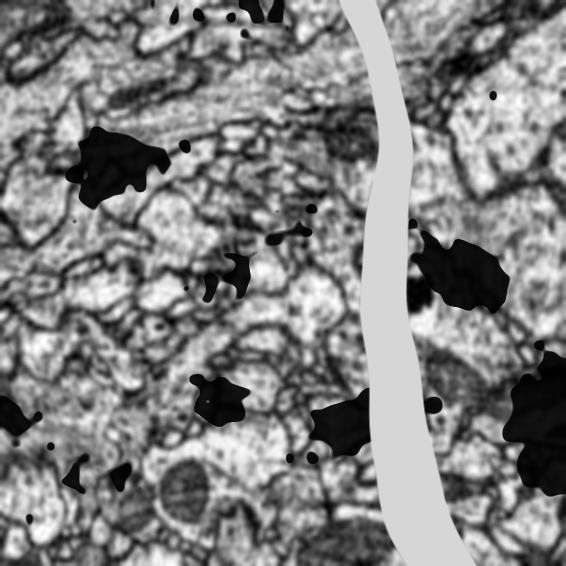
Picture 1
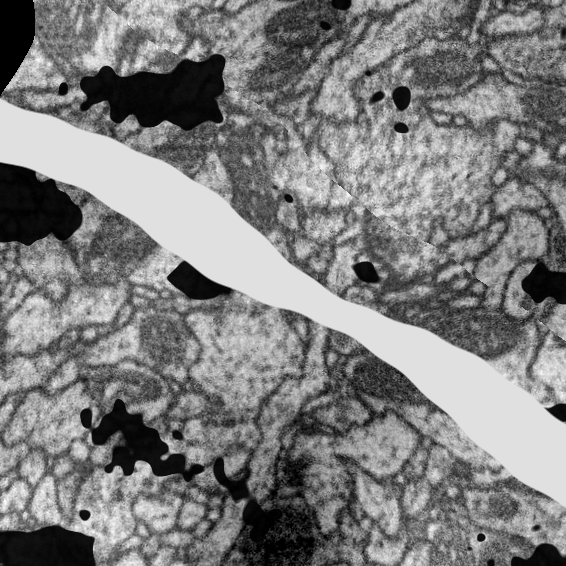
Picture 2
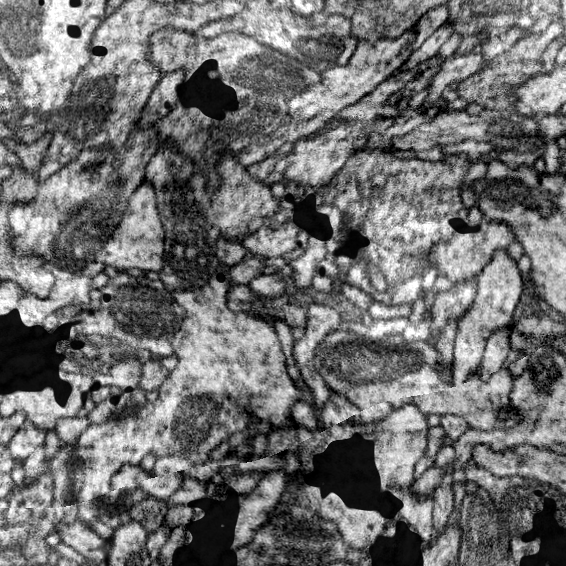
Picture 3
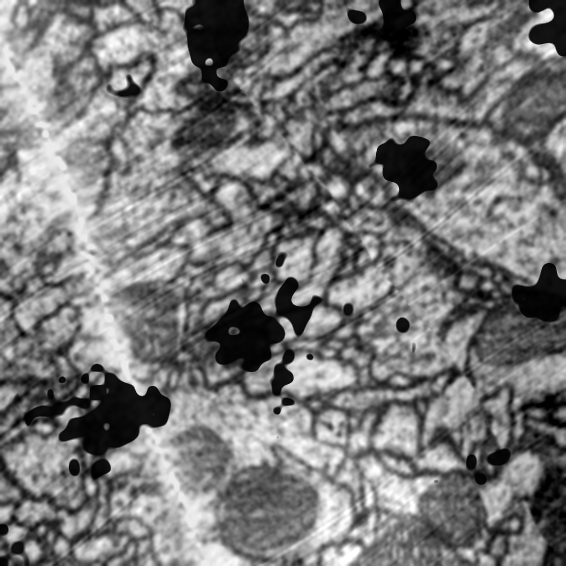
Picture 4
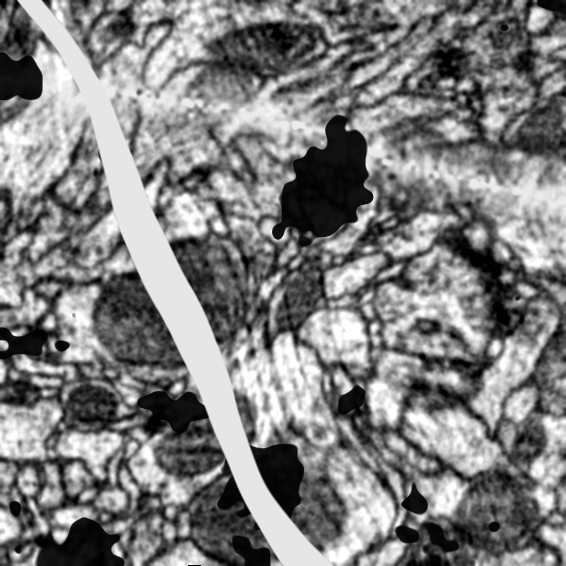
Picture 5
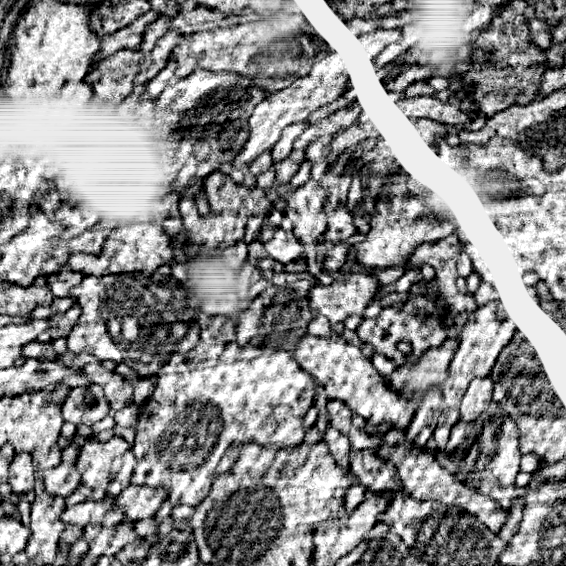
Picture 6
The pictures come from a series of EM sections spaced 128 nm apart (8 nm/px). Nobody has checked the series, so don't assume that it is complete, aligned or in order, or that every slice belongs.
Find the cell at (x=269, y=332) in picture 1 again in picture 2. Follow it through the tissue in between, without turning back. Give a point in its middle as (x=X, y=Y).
(x=517, y=194)

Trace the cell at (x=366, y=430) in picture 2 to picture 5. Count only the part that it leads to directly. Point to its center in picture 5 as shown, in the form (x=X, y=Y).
(x=309, y=512)

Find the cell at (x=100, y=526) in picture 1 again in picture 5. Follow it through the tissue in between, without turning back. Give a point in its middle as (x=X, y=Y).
(x=116, y=500)

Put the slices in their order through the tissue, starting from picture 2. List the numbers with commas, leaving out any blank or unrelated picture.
2, 3, 6, 5, 4, 1

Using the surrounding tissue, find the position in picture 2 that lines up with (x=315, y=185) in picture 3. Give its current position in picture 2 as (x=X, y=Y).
(x=332, y=143)

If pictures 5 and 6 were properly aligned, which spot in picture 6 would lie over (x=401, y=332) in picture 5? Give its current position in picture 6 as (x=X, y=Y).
(x=390, y=365)

